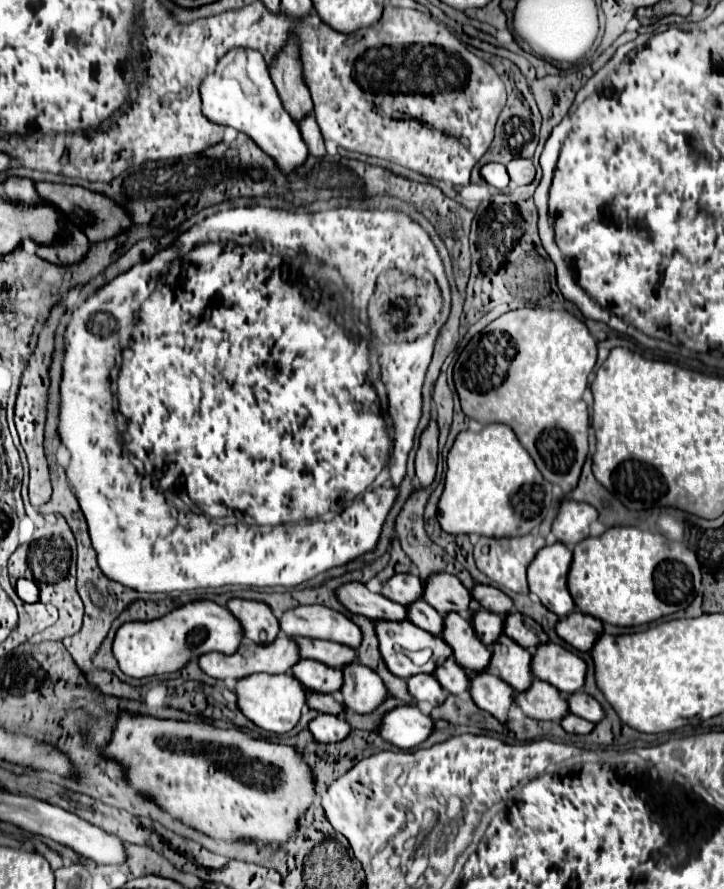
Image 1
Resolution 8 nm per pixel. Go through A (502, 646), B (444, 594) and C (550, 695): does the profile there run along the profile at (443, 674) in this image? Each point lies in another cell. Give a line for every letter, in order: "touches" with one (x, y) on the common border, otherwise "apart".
A: apart
B: apart
C: apart

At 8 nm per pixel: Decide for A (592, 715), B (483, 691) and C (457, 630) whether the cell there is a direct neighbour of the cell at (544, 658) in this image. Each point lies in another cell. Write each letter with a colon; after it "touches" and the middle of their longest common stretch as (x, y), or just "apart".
A: touches (573, 691)
B: apart
C: apart

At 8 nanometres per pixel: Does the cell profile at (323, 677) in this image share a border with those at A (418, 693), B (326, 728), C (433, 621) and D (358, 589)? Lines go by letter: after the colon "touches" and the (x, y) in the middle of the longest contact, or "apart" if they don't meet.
A: apart
B: apart
C: apart
D: apart

